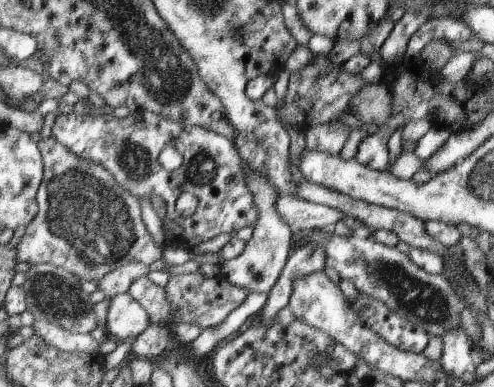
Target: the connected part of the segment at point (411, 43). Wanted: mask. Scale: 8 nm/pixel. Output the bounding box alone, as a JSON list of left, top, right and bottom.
[403,18,473,60]

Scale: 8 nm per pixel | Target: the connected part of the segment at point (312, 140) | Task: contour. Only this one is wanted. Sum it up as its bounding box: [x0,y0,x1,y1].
[304,121,349,155]

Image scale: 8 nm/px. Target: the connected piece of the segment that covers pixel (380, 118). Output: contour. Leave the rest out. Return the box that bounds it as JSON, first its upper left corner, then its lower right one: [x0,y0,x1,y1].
[348,81,390,125]

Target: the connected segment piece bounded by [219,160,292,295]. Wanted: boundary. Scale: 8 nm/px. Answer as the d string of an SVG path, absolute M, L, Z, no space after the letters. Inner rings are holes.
M242 160L240 166L245 187L251 194L256 209L256 222L252 227L251 238L245 243L243 253L236 258L219 263L219 275L225 277L232 286L239 286L249 294L268 294L275 285L283 266L285 266L291 248L291 230L282 222L275 209L278 193L269 183L262 171L253 171Z

